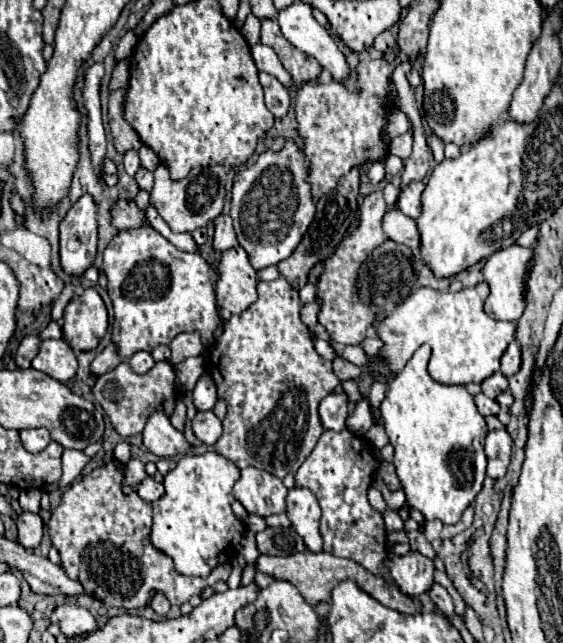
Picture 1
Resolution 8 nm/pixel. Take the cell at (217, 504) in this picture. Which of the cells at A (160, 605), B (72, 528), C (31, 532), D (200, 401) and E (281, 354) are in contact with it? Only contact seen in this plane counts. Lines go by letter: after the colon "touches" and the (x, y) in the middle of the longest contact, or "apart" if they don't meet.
A: apart
B: touches (170, 558)
C: apart
D: apart
E: touches (227, 459)

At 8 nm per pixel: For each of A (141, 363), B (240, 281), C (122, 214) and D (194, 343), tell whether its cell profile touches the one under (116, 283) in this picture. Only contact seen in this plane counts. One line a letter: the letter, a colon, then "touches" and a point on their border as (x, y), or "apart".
A: touches (138, 350)
B: touches (215, 289)
C: touches (132, 228)
D: touches (190, 331)

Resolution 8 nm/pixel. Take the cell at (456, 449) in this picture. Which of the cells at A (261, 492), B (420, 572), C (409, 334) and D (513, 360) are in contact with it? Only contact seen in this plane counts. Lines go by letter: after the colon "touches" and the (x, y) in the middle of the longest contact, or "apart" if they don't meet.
A: apart
B: apart
C: touches (427, 368)
D: apart

